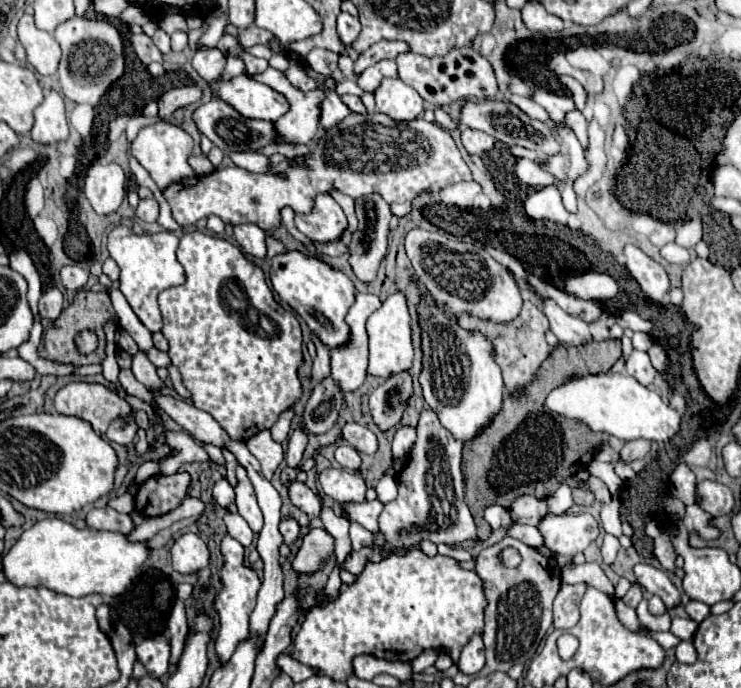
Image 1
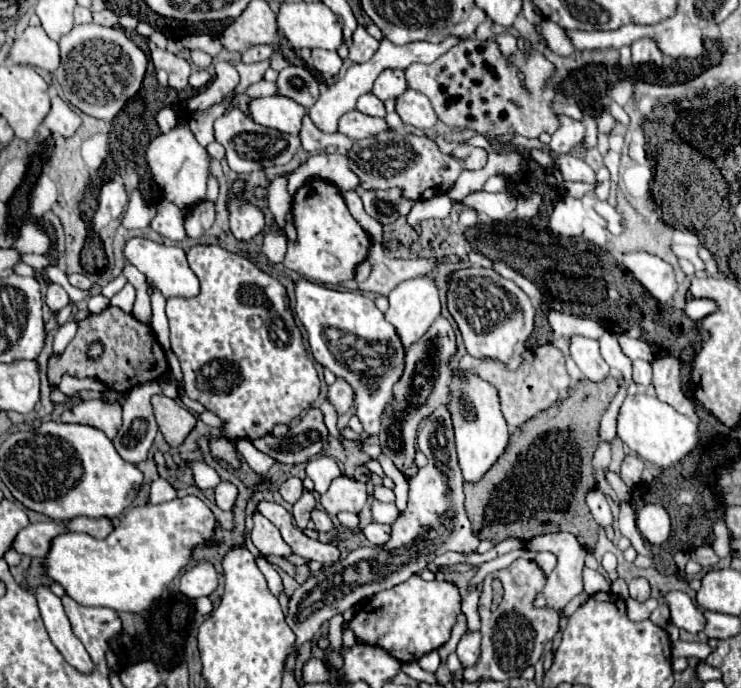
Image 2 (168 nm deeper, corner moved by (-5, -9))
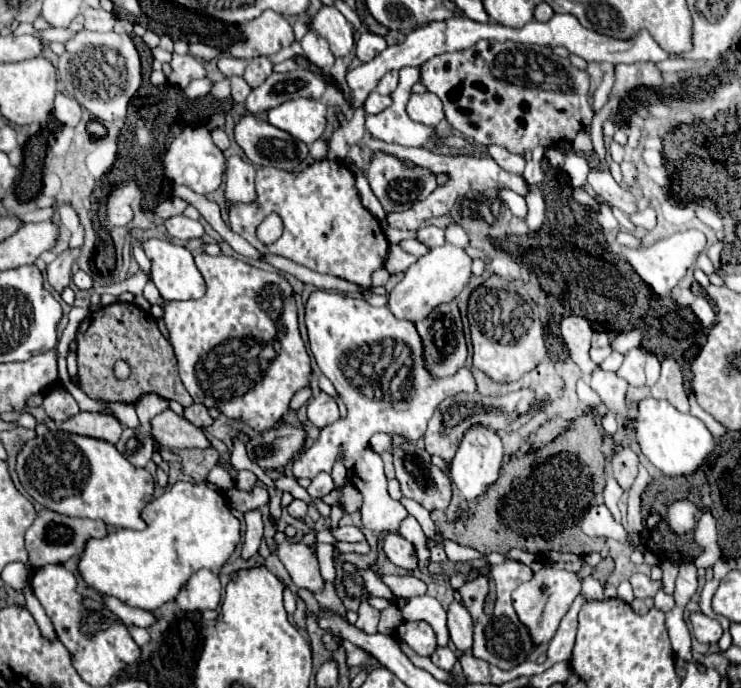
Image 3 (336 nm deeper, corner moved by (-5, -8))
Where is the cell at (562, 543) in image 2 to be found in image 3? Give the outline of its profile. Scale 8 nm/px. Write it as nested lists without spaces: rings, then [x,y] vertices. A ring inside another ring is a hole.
[[[537,569],[533,573],[531,581],[521,583],[513,591],[517,617],[527,627],[531,641],[533,641],[533,649],[537,649],[539,645],[545,645],[553,639],[553,635],[559,627],[559,621],[565,617],[571,603],[579,595],[579,591],[581,591],[581,579],[573,571],[543,571],[543,569]]]

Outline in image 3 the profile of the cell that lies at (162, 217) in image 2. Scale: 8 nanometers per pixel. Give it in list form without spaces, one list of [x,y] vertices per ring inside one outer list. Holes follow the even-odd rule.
[[[177,215],[177,217],[171,217],[169,221],[165,221],[165,229],[169,231],[171,237],[177,237],[181,241],[201,239],[205,235],[203,225],[199,221],[185,217],[185,215]]]

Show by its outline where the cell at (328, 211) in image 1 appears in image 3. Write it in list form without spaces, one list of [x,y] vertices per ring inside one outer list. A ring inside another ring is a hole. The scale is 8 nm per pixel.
[[[323,159],[307,165],[301,173],[289,173],[275,167],[259,167],[255,179],[257,199],[251,203],[233,203],[229,207],[231,231],[247,239],[265,255],[281,255],[317,273],[335,275],[357,283],[371,285],[373,271],[385,265],[389,241],[379,221],[361,203],[355,191],[355,175],[339,159]],[[277,213],[283,219],[283,235],[273,245],[263,245],[255,229],[269,215]]]

